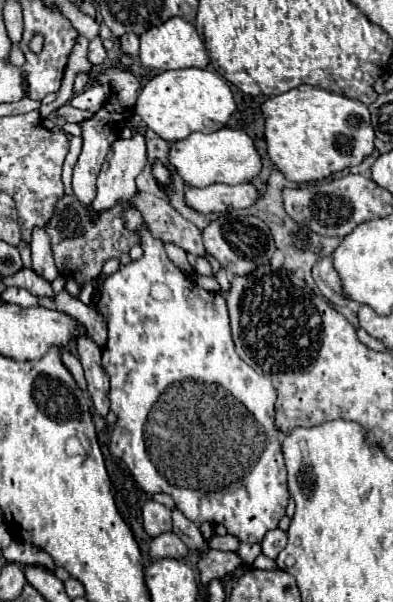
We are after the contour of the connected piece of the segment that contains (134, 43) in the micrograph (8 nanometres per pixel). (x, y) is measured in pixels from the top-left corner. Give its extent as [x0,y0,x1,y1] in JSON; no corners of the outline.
[120,34,140,56]

